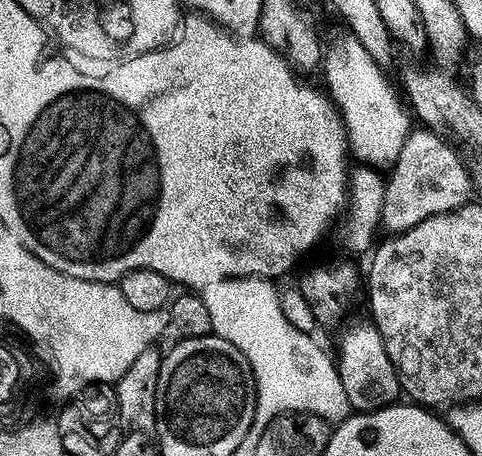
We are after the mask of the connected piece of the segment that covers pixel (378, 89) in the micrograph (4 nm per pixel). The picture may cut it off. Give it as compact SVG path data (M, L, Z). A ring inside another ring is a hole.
M345 36L335 46L326 49L323 56L324 70L326 80L334 82L329 89L329 96L342 117L350 155L362 165L378 170L390 169L400 157L401 149L410 136L411 118L402 99L397 98L394 88L383 74L382 65L376 63L359 40Z

